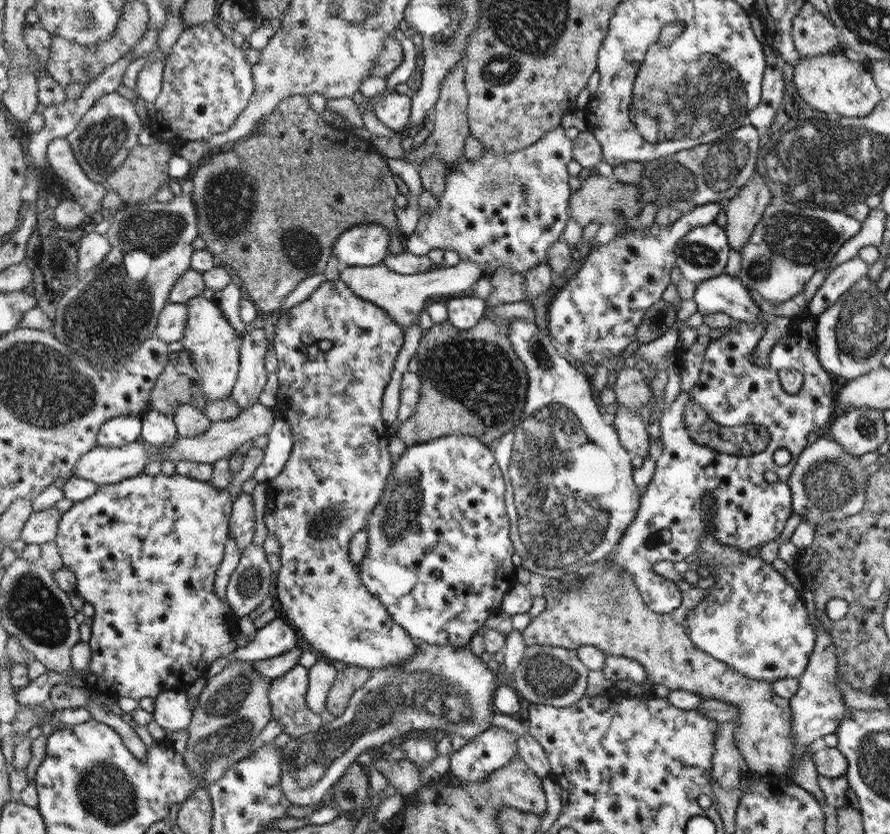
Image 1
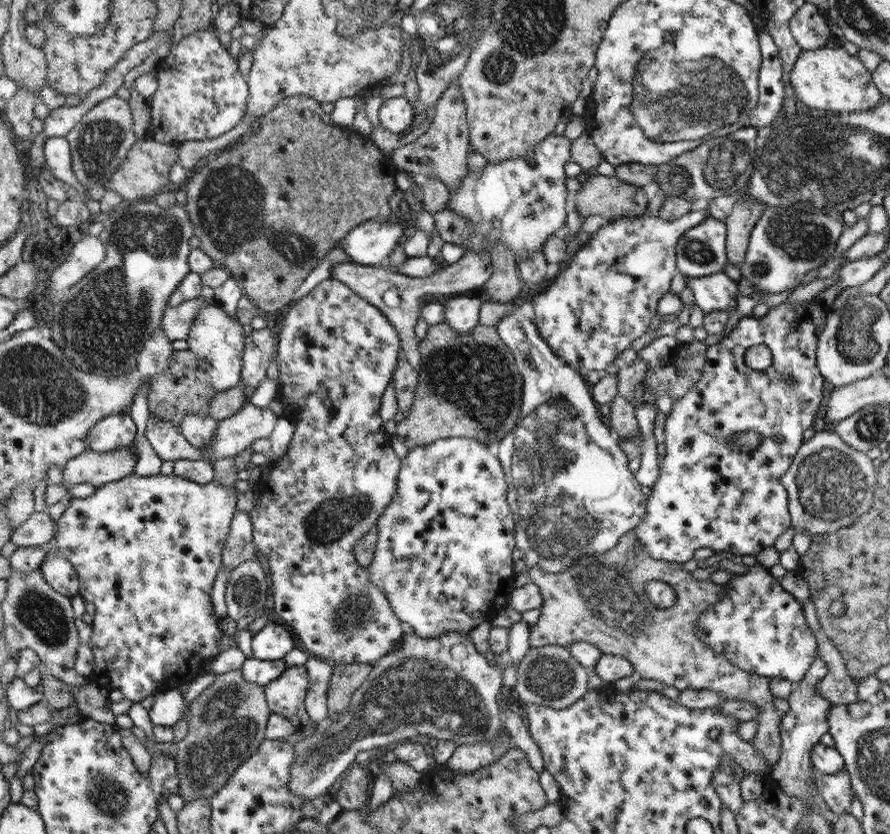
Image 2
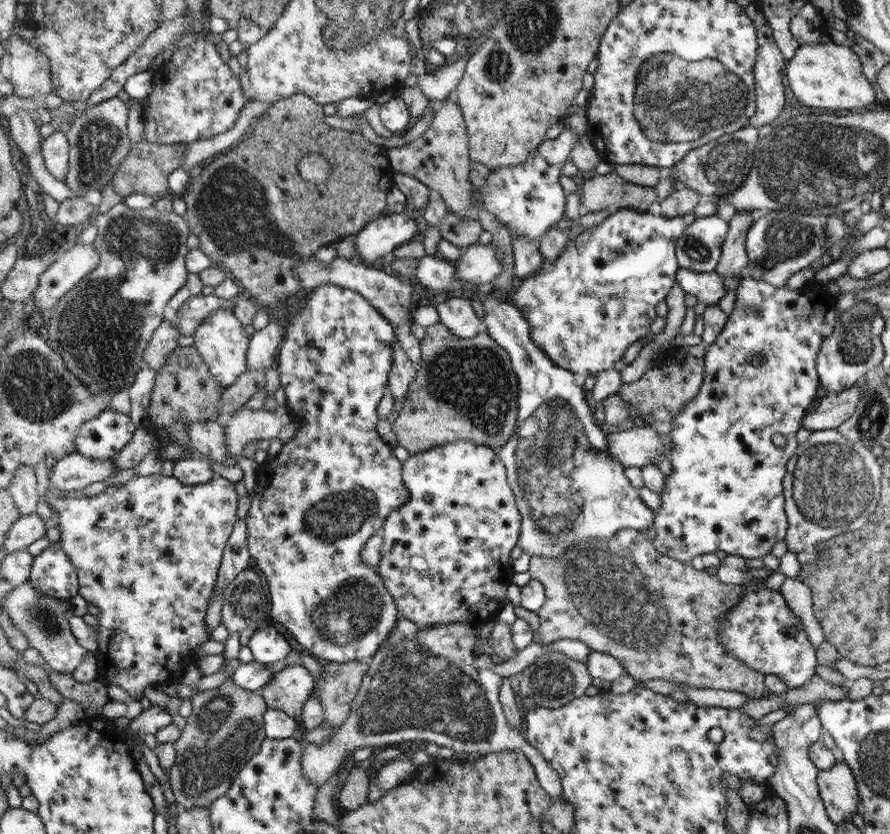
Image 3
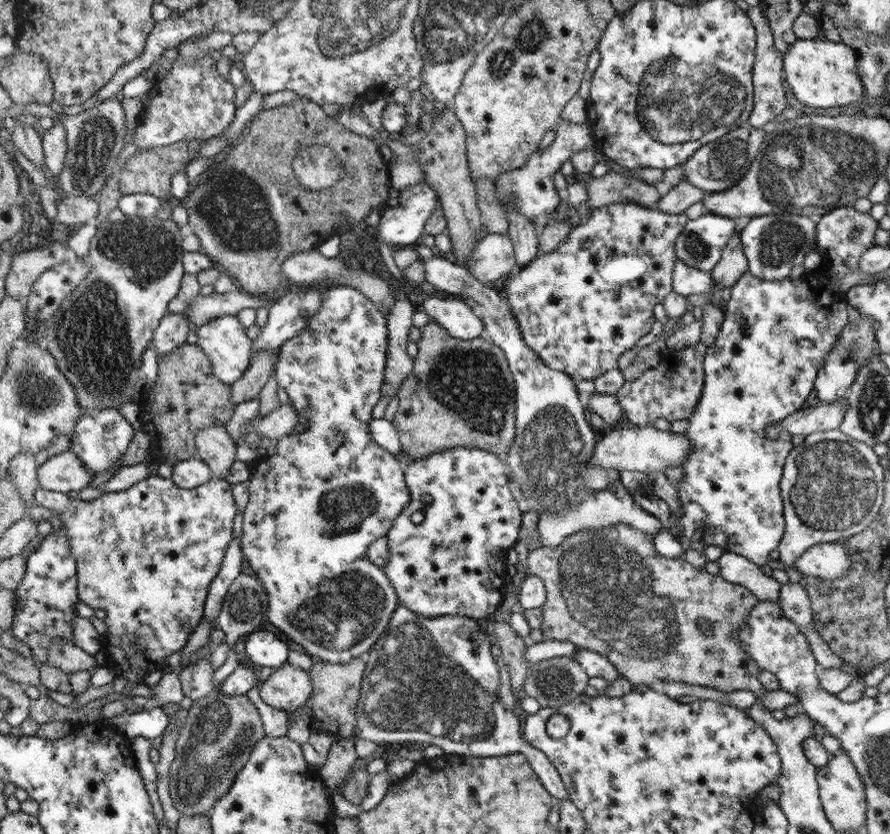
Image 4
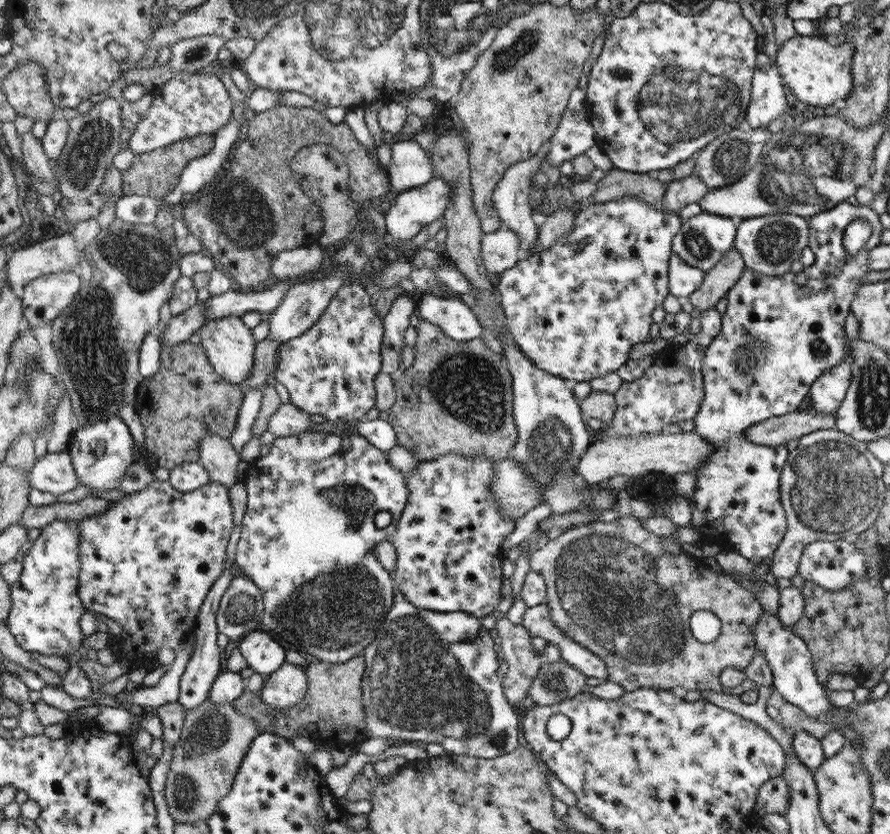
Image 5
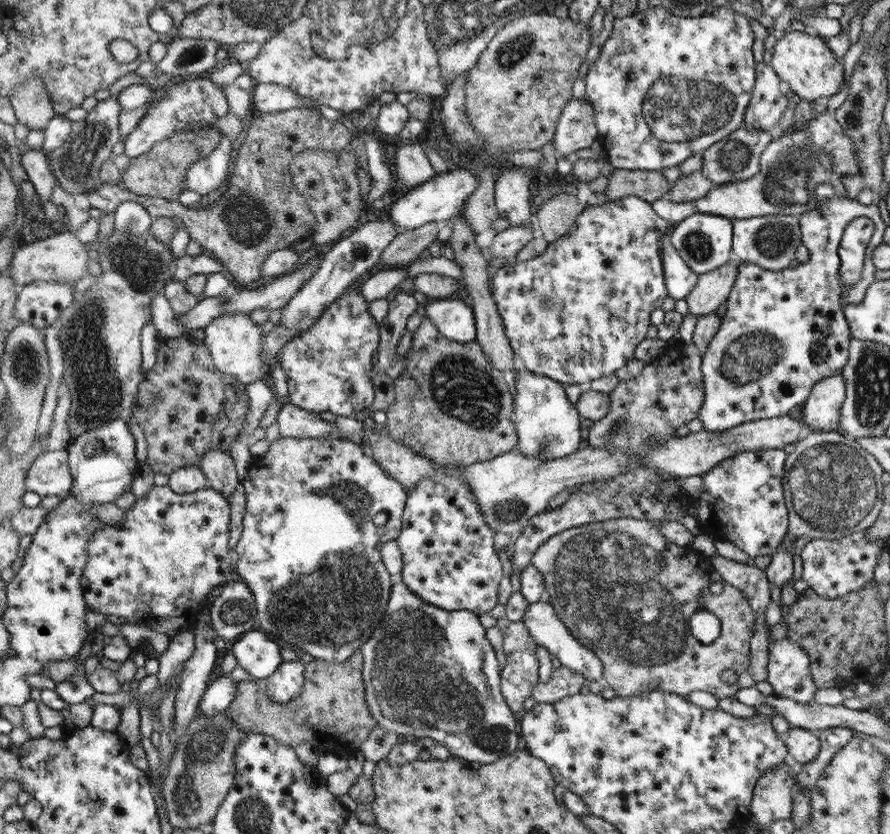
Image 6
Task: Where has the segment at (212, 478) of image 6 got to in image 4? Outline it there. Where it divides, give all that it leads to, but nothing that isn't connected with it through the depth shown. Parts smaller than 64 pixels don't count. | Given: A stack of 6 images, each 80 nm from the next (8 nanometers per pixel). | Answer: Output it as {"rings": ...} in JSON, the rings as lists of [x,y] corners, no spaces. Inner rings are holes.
{"rings":[[[210,426],[196,433],[197,458],[203,460],[216,479],[226,479],[236,461],[237,447],[225,427]]]}

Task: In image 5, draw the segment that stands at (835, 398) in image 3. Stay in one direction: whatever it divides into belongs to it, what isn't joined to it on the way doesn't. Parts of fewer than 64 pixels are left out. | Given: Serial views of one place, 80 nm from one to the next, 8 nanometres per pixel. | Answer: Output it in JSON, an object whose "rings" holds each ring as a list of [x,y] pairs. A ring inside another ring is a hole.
{"rings":[[[796,410],[793,413],[772,417],[752,424],[744,437],[748,441],[762,447],[778,447],[787,445],[791,440],[799,440],[817,430],[835,428],[835,414],[821,414],[815,410]]]}

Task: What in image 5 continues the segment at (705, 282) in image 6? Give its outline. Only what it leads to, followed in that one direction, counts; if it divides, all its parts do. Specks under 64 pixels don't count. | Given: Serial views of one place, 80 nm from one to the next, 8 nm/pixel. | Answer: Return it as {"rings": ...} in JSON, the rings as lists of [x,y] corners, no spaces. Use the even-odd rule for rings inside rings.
{"rings":[[[737,250],[729,251],[714,268],[705,273],[700,286],[685,299],[700,311],[715,308],[717,302],[725,298],[730,288],[738,282],[746,267]]]}

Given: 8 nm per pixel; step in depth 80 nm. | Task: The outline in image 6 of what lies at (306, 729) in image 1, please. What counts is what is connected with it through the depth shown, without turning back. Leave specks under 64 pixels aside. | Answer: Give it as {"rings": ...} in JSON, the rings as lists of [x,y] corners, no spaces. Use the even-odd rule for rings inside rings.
{"rings":[[[302,660],[284,662],[278,665],[274,674],[266,678],[266,694],[275,703],[288,703],[300,696],[306,686],[308,666]]]}

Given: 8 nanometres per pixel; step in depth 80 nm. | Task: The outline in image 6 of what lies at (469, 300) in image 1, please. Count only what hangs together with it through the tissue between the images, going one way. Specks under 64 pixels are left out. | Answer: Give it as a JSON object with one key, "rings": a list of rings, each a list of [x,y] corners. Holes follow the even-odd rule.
{"rings":[[[433,299],[421,307],[422,316],[428,317],[437,326],[438,332],[450,340],[459,343],[468,343],[478,340],[478,326],[475,324],[474,308],[462,300]]]}

